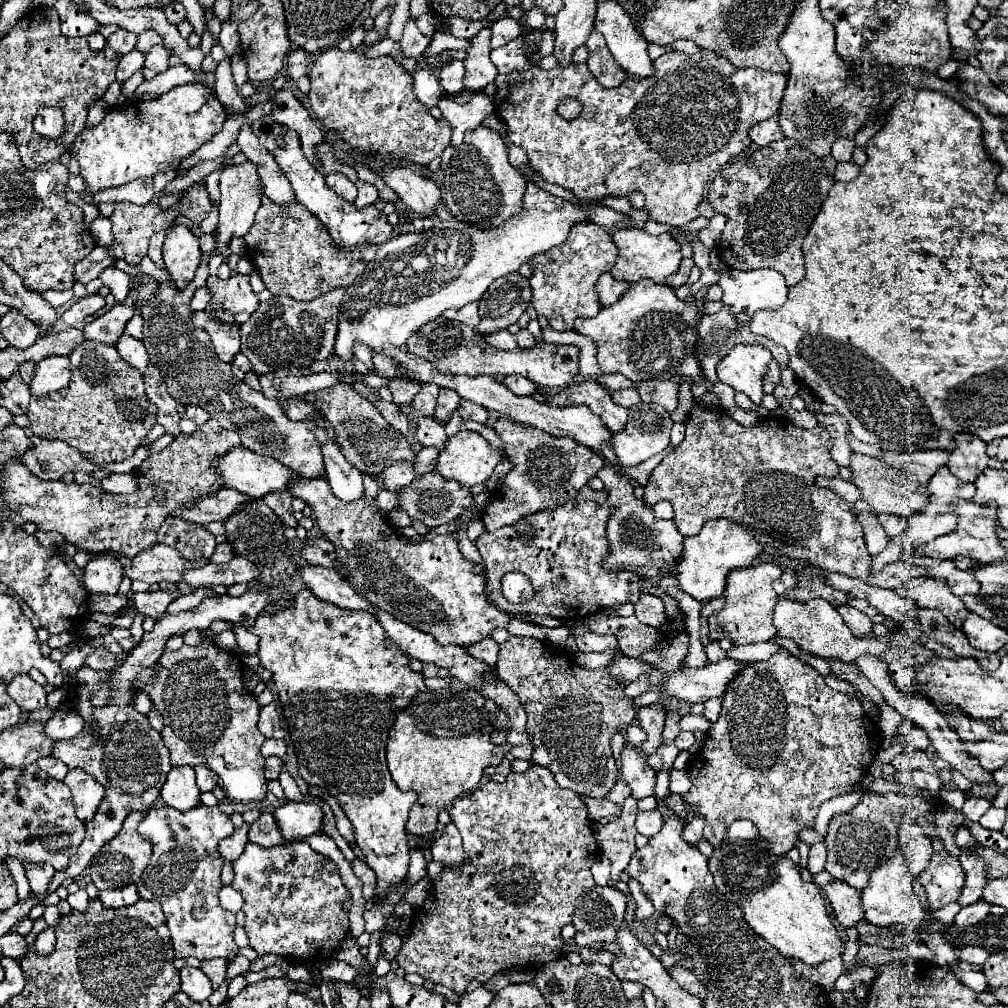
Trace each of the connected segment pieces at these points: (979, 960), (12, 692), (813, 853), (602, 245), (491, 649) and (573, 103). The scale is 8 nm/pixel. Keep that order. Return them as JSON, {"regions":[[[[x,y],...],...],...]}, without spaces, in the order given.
{"regions":[[[[970,942],[961,948],[961,954],[959,954],[961,960],[967,960],[967,962],[971,962],[971,964],[983,964],[989,956],[990,952],[987,952],[985,948],[981,948],[980,945],[975,945]]],[[[19,674],[17,678],[13,678],[13,682],[7,686],[9,696],[21,706],[21,710],[37,710],[37,708],[45,708],[45,688],[39,686],[37,682],[33,682],[27,674]]],[[[817,842],[811,846],[809,850],[809,872],[811,874],[817,874],[817,872],[823,872],[825,870],[825,860],[827,860],[827,848],[823,842]]],[[[591,222],[575,224],[563,246],[553,248],[545,254],[539,254],[531,260],[533,276],[529,278],[529,282],[531,282],[531,290],[533,290],[533,308],[537,310],[539,316],[545,316],[549,320],[549,326],[553,330],[571,330],[575,318],[597,316],[597,312],[601,310],[601,304],[599,304],[597,294],[595,294],[595,282],[601,274],[609,272],[615,262],[617,262],[617,248],[615,248],[611,236],[601,226],[591,224]]],[[[483,638],[479,644],[469,646],[469,650],[471,650],[471,654],[475,658],[494,666],[498,658],[499,644],[495,640],[491,640],[491,638]]],[[[563,100],[557,106],[559,116],[563,116],[565,120],[575,120],[581,114],[581,110],[583,110],[583,106],[579,100]]]]}

